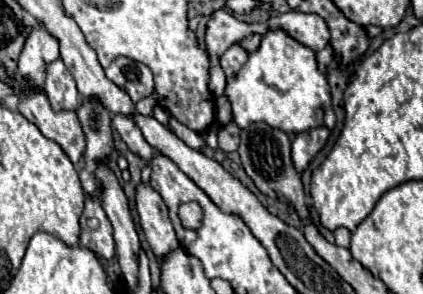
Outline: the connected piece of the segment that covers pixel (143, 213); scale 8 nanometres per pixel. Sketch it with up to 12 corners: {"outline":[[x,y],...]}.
{"outline":[[140,182],[136,206],[156,258],[180,242],[162,196]]}

